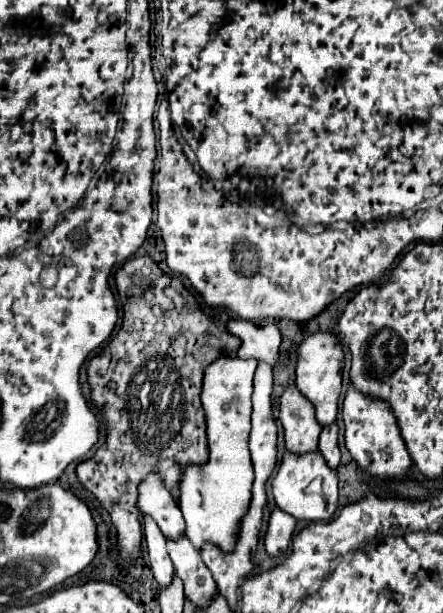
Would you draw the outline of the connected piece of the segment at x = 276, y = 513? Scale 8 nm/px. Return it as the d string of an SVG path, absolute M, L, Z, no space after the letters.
M279 507L273 509L269 517L269 527L265 533L265 549L271 557L279 557L281 553L285 553L295 531L295 523L297 519L293 515L287 515Z

